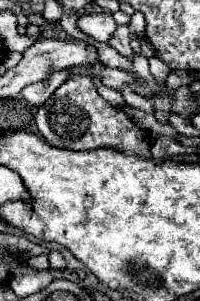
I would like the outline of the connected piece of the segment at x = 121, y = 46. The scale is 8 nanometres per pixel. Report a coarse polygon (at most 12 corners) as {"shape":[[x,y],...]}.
{"shape":[[127,25],[117,27],[109,45],[123,57],[133,57]]}

